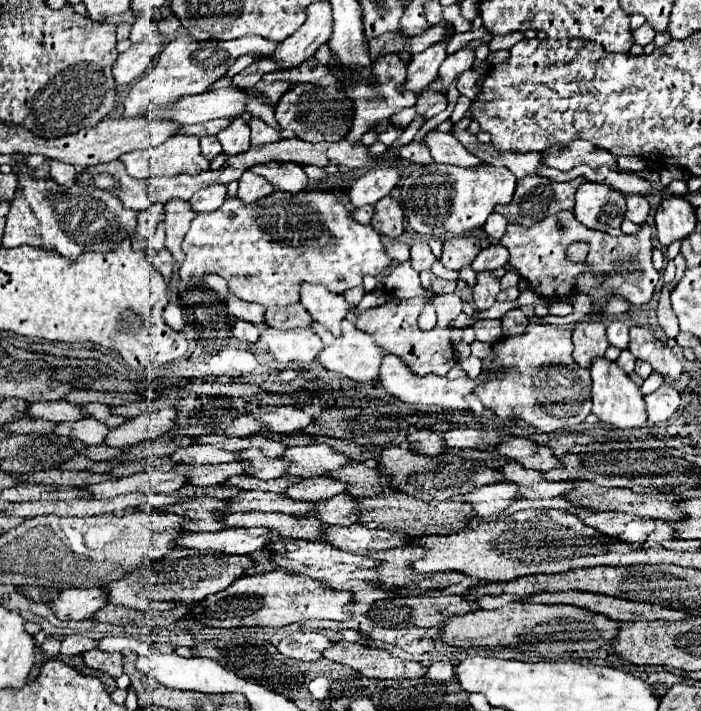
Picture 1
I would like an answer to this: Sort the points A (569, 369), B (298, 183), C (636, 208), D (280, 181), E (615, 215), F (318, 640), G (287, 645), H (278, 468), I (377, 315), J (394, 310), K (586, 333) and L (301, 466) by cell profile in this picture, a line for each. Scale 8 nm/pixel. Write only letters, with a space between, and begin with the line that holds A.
A
B D
C
E
F G
H
I J
K
L

